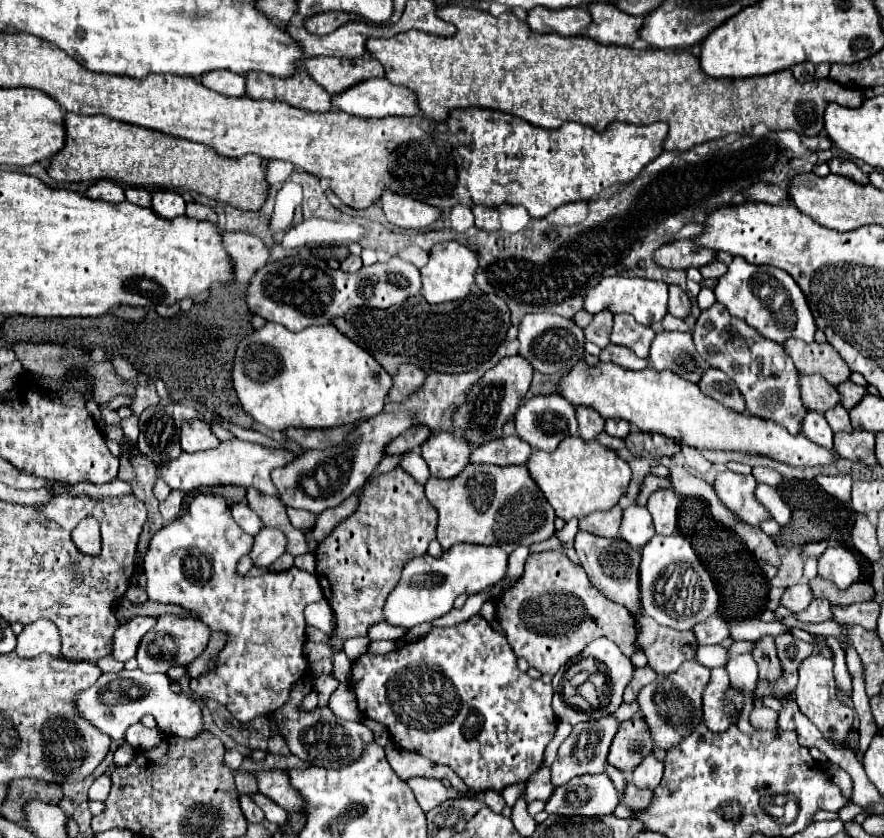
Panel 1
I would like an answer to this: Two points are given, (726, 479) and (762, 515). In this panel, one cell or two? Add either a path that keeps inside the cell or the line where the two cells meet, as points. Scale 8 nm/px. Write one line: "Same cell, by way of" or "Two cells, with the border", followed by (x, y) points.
Same cell, by way of (745, 492)

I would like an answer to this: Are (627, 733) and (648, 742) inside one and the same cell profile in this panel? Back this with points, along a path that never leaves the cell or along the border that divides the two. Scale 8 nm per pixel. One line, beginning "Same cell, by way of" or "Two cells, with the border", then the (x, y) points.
Same cell, by way of (637, 736)

